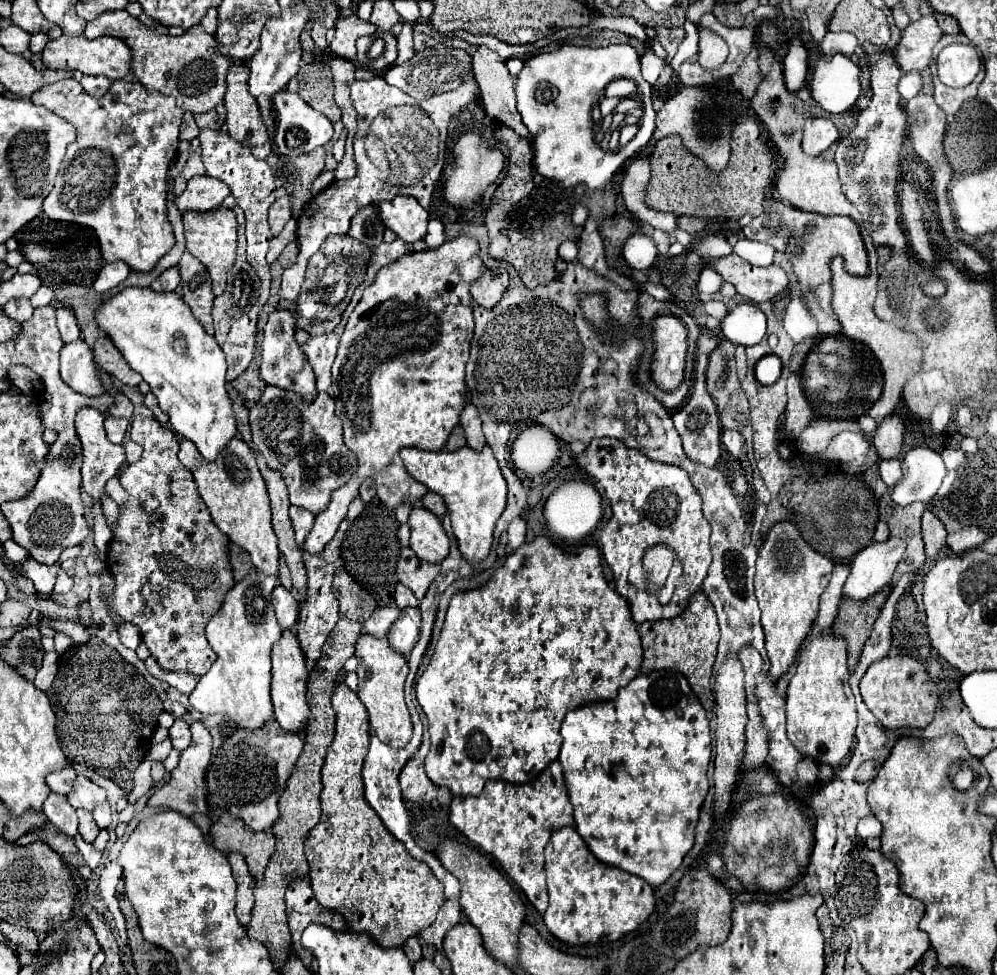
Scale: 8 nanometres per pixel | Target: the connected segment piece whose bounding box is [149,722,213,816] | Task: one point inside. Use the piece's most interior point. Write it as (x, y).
(185, 792)

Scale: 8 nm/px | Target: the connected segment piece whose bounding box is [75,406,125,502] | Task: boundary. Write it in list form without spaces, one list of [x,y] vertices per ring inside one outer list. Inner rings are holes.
[[[81,408],[75,416],[75,428],[77,428],[77,436],[83,444],[83,488],[87,490],[87,494],[95,500],[101,502],[101,498],[105,496],[105,484],[109,482],[109,478],[119,474],[119,468],[125,462],[125,448],[119,444],[109,442],[105,428],[103,428],[103,416],[99,410],[95,408]]]

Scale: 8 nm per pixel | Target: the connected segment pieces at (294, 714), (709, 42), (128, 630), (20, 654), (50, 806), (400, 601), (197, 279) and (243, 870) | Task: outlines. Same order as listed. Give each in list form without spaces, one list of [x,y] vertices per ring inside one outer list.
[[[283,630],[281,640],[272,648],[271,660],[271,700],[275,708],[275,720],[287,732],[303,732],[307,728],[307,722],[311,720],[311,710],[309,710],[309,700],[307,700],[309,672],[305,666],[305,654],[297,642],[297,636],[291,630]]]
[[[701,26],[697,30],[699,30],[699,54],[697,54],[697,62],[701,64],[701,68],[713,72],[713,70],[721,68],[721,64],[727,60],[729,48],[723,42],[723,38],[717,36],[713,30],[701,28]]]
[[[123,622],[123,624],[119,624],[119,626],[117,626],[117,634],[119,634],[121,644],[127,646],[127,648],[131,648],[131,650],[135,650],[135,648],[139,646],[139,642],[141,642],[139,628],[137,628],[135,624],[131,624],[131,622]]]
[[[37,626],[19,628],[1,648],[1,660],[15,668],[25,680],[35,680],[43,654],[45,650],[41,646],[41,632]]]
[[[51,792],[43,804],[43,814],[65,836],[73,838],[77,834],[77,814],[75,808],[67,802],[67,796]]]
[[[397,584],[397,590],[395,590],[395,604],[397,604],[399,608],[407,608],[407,606],[417,608],[417,606],[419,606],[419,600],[413,596],[413,592],[411,592],[407,586]]]
[[[183,252],[177,268],[183,280],[185,304],[191,308],[193,316],[201,322],[205,332],[213,334],[213,322],[211,322],[213,292],[211,292],[211,278],[207,268],[189,252]]]
[[[229,854],[229,864],[233,868],[233,876],[237,882],[237,918],[241,926],[247,926],[253,910],[253,886],[255,880],[247,870],[245,858],[241,854]]]

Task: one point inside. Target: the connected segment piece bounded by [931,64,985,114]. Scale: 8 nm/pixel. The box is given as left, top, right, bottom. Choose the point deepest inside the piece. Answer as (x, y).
(949, 99)

